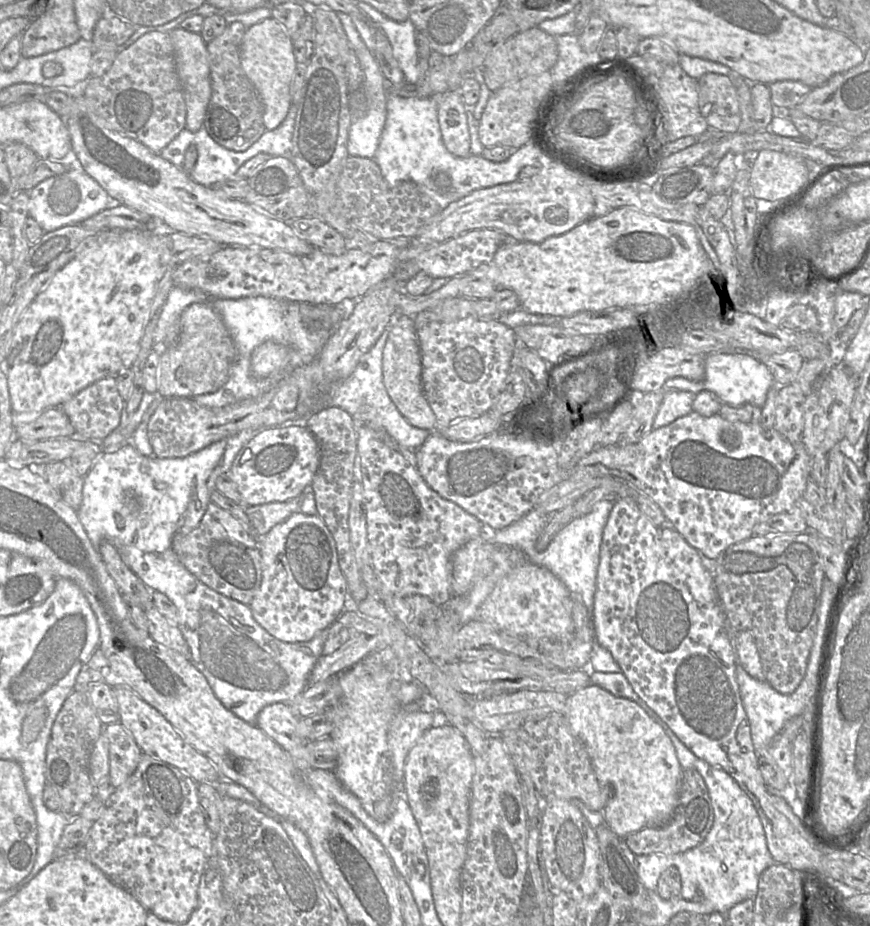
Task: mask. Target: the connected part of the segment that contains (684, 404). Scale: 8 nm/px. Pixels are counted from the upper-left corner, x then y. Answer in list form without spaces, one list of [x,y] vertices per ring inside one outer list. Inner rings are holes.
[[[664,390],[664,396],[653,422],[653,429],[667,426],[693,411],[695,395],[682,390]]]

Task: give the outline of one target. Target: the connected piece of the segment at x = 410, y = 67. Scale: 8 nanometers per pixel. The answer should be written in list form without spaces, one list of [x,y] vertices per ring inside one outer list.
[[[357,2],[356,5],[367,14],[371,25],[377,26],[387,36],[405,82],[416,84],[423,75],[417,57],[417,31],[410,18],[398,22],[386,17],[366,2]]]

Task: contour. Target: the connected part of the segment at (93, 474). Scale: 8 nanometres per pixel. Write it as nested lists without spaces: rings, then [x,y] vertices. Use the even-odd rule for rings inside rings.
[[[145,391],[133,415],[127,416],[127,412],[123,411],[120,425],[103,439],[103,450],[107,454],[99,453],[84,476],[82,502],[77,514],[97,549],[102,541],[112,543],[123,562],[150,590],[157,590],[172,601],[178,611],[178,627],[190,648],[190,661],[205,676],[215,696],[228,710],[244,721],[256,724],[257,716],[265,706],[277,702],[292,703],[305,690],[310,673],[322,653],[328,629],[307,642],[280,641],[256,622],[247,604],[211,589],[181,564],[172,548],[173,537],[177,533],[188,533],[199,525],[211,502],[211,492],[216,489],[217,477],[230,471],[238,451],[260,431],[243,430],[185,457],[144,456],[130,441],[157,396],[157,393]],[[141,465],[146,465],[147,472],[140,470]]]

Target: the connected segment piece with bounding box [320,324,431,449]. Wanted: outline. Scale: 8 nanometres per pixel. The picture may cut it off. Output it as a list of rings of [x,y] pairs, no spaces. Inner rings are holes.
[[[388,324],[376,343],[361,357],[349,377],[334,384],[320,397],[320,409],[329,406],[339,407],[356,420],[357,428],[365,424],[365,422],[371,422],[375,426],[383,427],[399,446],[418,449],[425,442],[431,431],[412,426],[399,412],[383,383],[382,357],[390,329],[391,327]]]

